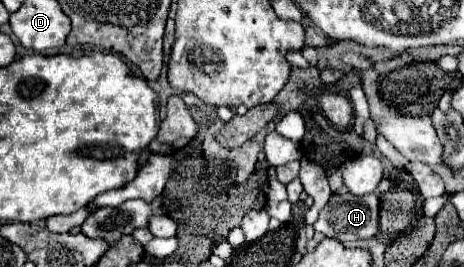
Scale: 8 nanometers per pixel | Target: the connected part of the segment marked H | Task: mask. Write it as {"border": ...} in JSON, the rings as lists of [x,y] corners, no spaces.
{"border":[[[374,193],[354,197],[332,195],[320,211],[314,229],[326,237],[336,237],[342,243],[368,239],[378,233],[378,197]]]}

